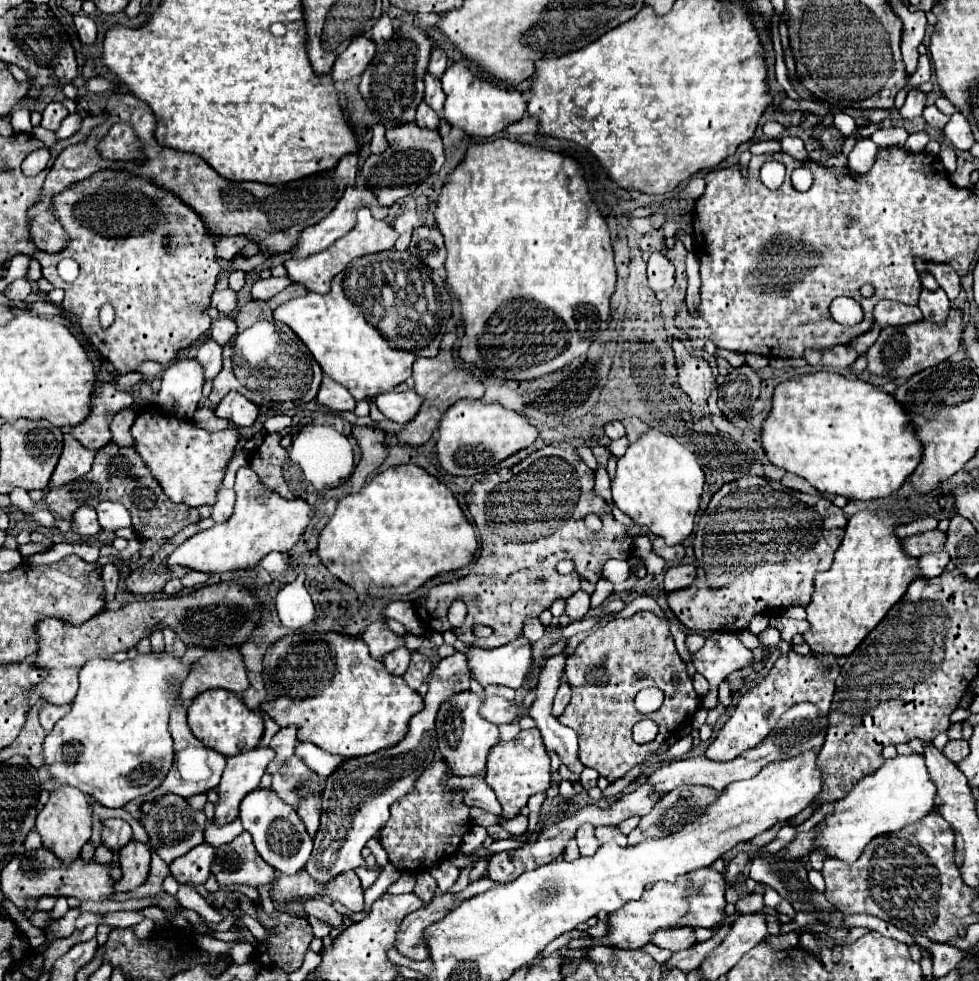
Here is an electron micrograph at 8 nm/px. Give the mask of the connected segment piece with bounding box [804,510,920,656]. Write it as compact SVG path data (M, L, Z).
M862 510L848 520L832 568L814 576L812 602L806 606L808 622L812 626L804 634L804 642L812 652L830 652L834 656L854 652L866 634L906 594L908 584L920 576L918 558L908 556L902 548L902 540L894 534L900 526L898 520L900 514L884 510Z

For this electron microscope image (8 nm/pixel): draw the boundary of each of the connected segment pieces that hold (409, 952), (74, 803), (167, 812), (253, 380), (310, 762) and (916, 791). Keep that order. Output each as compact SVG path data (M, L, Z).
M444 892L440 896L434 896L430 904L414 910L406 920L402 922L402 928L398 930L398 952L412 958L412 960L424 960L430 956L428 944L424 940L424 930L442 920L452 910L454 894Z
M58 784L50 792L50 800L44 804L44 808L36 818L36 830L42 836L44 848L50 848L58 858L66 860L66 864L74 860L74 856L78 856L82 846L90 840L92 834L90 824L92 824L92 812L86 794L68 784Z
M166 794L162 796L154 808L142 816L142 826L146 830L146 834L152 840L152 846L156 848L158 856L164 862L172 862L178 856L184 856L186 852L190 852L194 846L198 846L200 842L204 842L204 826L206 826L206 816L204 812L192 810L188 806L188 802L178 796L178 794Z
M298 342L296 344L296 354L288 354L288 362L278 362L276 360L276 368L272 366L260 366L258 370L254 368L252 374L248 374L244 380L240 380L234 374L234 364L232 364L232 356L234 356L234 348L230 348L230 344L224 346L224 366L218 372L218 376L212 382L212 392L210 392L210 402L218 404L228 392L240 392L242 396L246 396L250 402L254 402L258 408L262 408L262 412L274 408L276 412L284 414L288 410L298 410L302 408L306 402L310 402L310 392L312 392L312 400L316 398L318 386L322 382L322 368L318 366L318 362L310 356L310 350Z
M302 742L296 746L296 754L298 754L298 758L302 756L302 762L306 762L306 766L312 768L320 778L326 778L328 772L338 768L338 764L344 760L340 756L318 750L314 744L302 744Z
M922 754L894 756L864 780L860 780L842 800L836 802L832 814L826 816L826 828L816 834L816 846L826 850L826 856L854 862L870 838L898 832L908 824L920 822L934 810L936 784L932 782Z

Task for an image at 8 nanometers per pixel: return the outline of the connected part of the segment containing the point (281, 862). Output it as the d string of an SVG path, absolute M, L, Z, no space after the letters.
M272 788L252 790L240 804L240 820L244 824L244 830L252 834L258 854L278 872L294 874L306 866L312 852L312 836L308 834L296 810L286 804Z

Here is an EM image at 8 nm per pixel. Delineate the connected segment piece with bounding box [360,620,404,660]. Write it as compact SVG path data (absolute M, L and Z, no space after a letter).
M380 620L372 622L372 624L366 628L366 632L360 634L360 638L368 644L368 648L370 648L370 656L376 658L376 660L382 658L384 654L392 652L394 648L404 646L402 636L394 634L394 632L392 632L384 622L380 622Z

